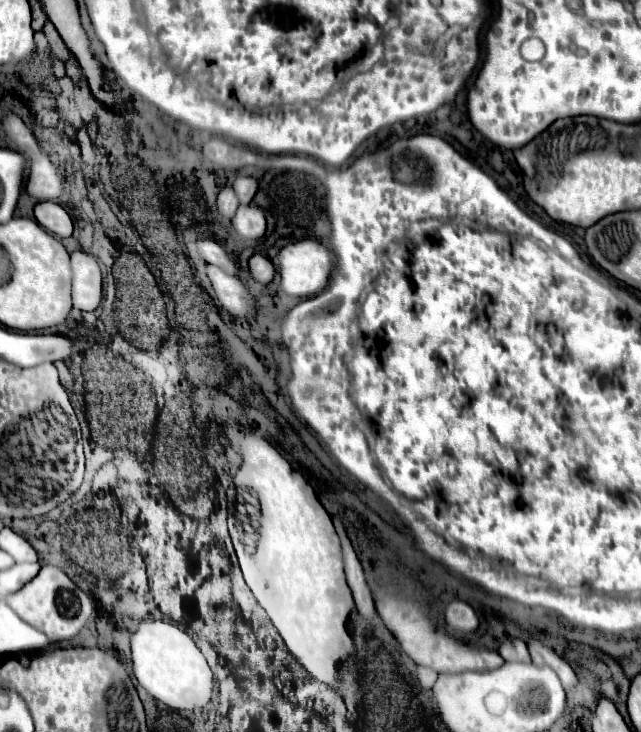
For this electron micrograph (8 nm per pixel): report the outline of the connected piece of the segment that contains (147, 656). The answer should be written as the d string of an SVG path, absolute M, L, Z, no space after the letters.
M146 620L140 622L136 632L130 636L130 648L134 676L150 696L176 710L194 710L210 702L212 672L188 632L172 622Z

